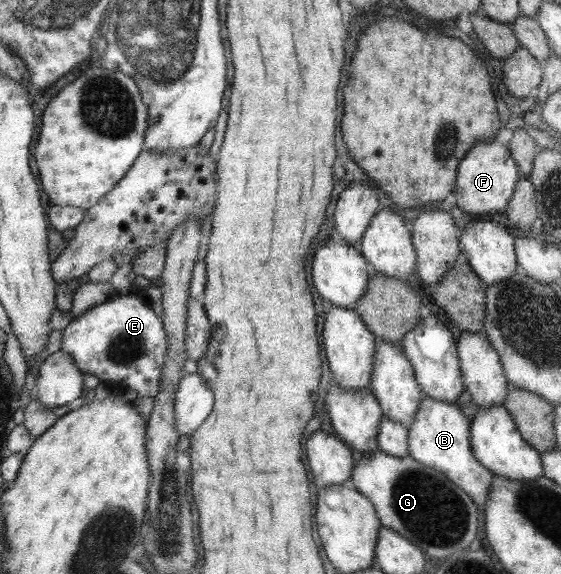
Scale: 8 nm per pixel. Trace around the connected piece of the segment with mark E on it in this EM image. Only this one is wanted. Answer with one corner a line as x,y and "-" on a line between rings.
119,295
87,309
63,328
58,350
69,354
85,374
96,376
101,383
121,386
137,397
155,396
165,358
165,332
162,320
142,297

